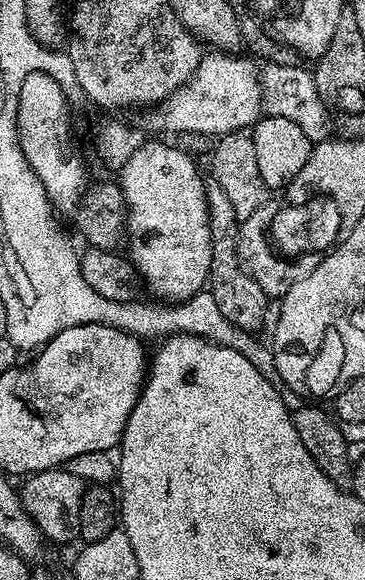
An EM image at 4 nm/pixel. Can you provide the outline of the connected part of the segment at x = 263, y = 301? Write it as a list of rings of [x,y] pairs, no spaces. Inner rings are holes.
[[[216,186],[207,187],[206,201],[212,230],[212,266],[210,267],[209,283],[212,285],[216,305],[220,308],[221,314],[224,314],[224,318],[233,326],[238,326],[253,334],[257,333],[259,331],[257,328],[266,320],[268,297],[264,294],[260,282],[256,282],[246,273],[234,249],[240,217],[236,214],[236,210],[232,210],[232,202],[228,202],[224,190]]]

